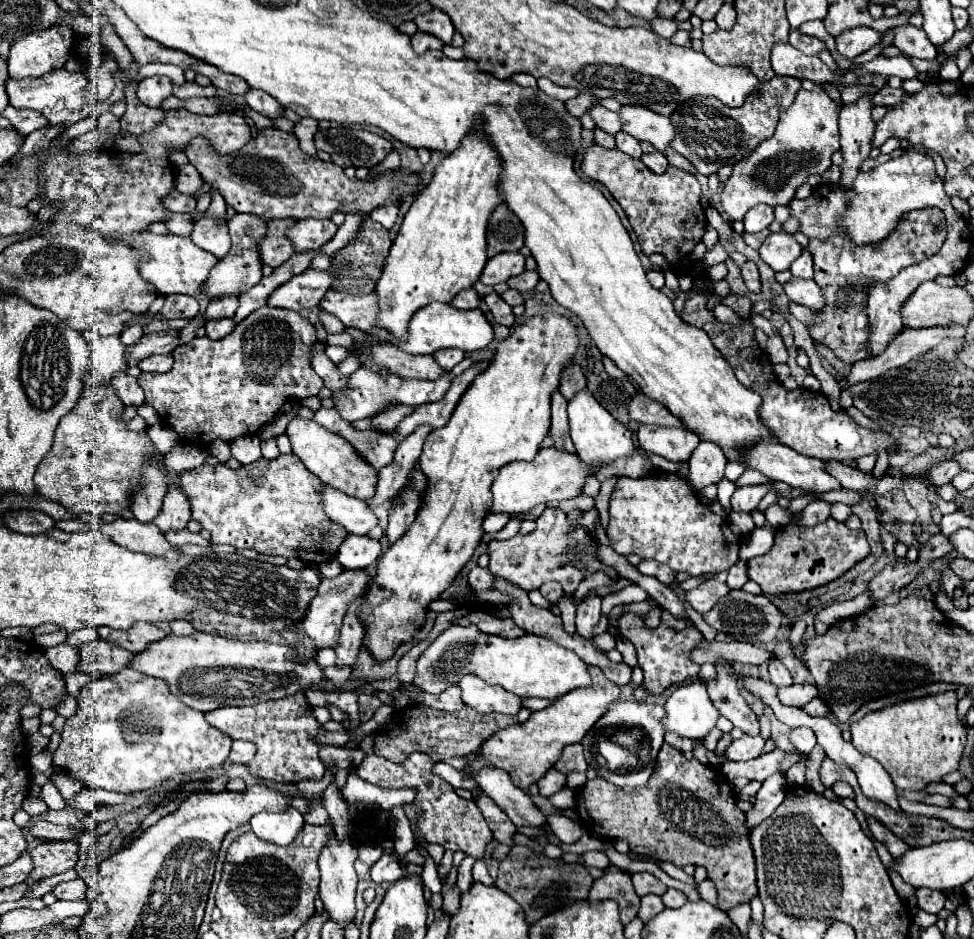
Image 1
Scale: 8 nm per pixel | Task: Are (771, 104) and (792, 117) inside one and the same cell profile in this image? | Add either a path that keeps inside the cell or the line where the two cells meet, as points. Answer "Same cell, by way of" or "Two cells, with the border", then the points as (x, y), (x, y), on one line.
Two cells, with the border (750, 155), (759, 147), (759, 144), (763, 143), (763, 140), (773, 137), (780, 114), (793, 104), (799, 90), (802, 89)

